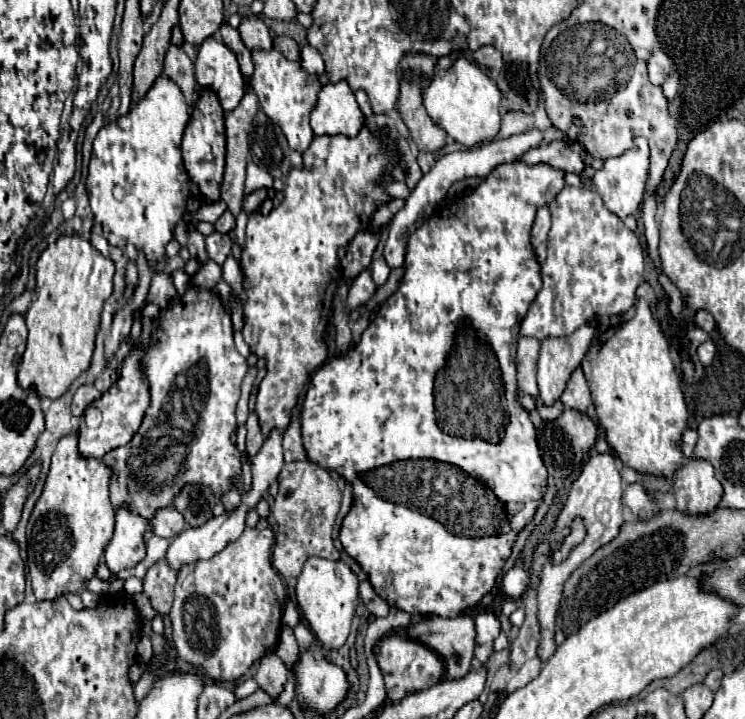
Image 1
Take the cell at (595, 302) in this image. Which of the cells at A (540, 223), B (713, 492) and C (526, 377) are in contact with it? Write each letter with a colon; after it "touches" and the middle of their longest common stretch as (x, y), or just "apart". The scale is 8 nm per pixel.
A: touches (547, 234)
B: apart
C: touches (531, 336)

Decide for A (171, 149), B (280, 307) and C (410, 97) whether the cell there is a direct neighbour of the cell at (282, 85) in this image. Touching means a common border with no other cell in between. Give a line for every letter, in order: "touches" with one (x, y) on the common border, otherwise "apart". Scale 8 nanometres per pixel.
A: apart
B: touches (310, 144)
C: apart

